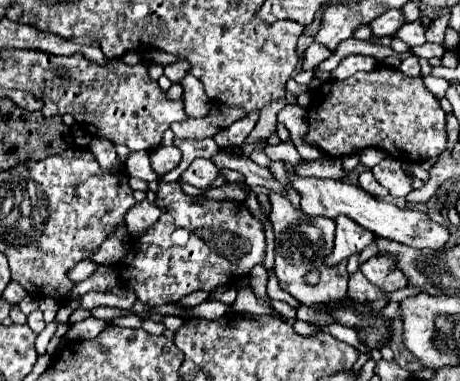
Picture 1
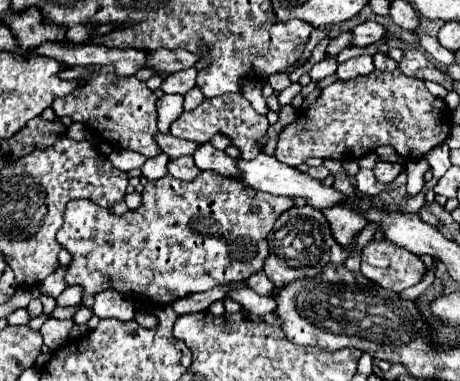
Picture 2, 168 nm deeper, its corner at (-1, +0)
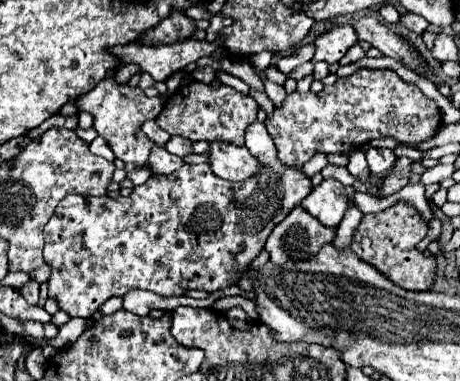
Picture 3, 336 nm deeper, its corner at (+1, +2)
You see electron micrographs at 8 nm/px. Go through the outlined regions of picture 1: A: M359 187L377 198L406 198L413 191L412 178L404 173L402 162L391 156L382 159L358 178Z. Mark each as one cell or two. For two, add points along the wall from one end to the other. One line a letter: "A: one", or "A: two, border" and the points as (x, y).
A: two, border (371, 170), (370, 172), (375, 180), (385, 188), (389, 196)

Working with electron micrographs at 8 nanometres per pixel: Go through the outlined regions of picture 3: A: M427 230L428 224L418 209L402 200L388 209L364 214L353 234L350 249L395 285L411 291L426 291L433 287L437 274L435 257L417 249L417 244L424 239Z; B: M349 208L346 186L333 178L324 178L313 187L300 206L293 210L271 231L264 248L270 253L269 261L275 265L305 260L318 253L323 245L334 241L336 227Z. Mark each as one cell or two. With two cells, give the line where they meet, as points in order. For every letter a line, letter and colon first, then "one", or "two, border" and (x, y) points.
A: one
B: two, border (299, 206), (326, 226), (335, 228)

